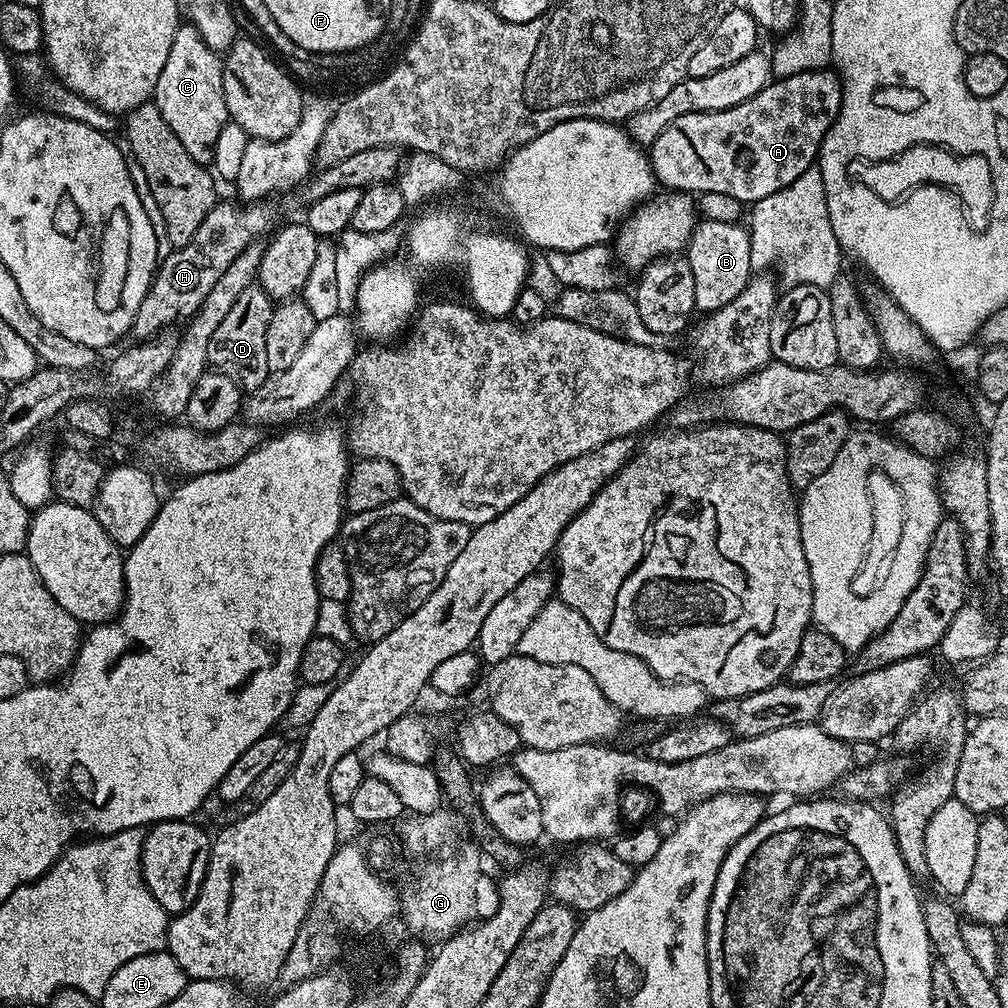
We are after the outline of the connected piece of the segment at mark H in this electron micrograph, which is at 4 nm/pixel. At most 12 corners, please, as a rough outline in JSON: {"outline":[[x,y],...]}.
{"outline":[[284,198],[216,203],[159,261],[130,329],[148,340],[195,316]]}

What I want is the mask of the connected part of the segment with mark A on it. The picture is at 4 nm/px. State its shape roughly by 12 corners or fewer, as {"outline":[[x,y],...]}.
{"outline":[[828,68],[730,110],[674,118],[657,185],[744,206],[817,163],[838,118]]}

